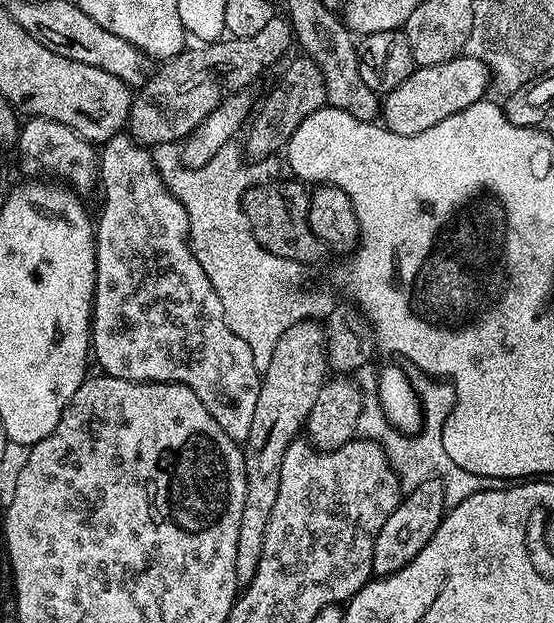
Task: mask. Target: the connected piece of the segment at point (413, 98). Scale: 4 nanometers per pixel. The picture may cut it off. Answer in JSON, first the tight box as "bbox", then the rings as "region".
{"bbox":[381,56,492,136],"region":[[[460,56],[445,60],[441,64],[421,66],[414,70],[397,88],[381,98],[381,122],[388,130],[401,136],[417,136],[441,120],[449,120],[457,112],[469,108],[474,102],[484,101],[483,94],[492,85],[491,71],[481,60],[470,56]]]}

